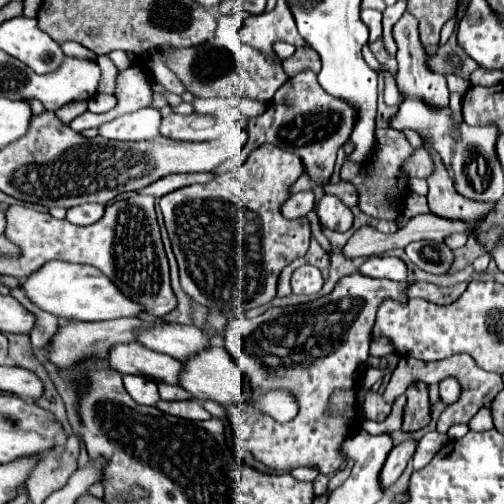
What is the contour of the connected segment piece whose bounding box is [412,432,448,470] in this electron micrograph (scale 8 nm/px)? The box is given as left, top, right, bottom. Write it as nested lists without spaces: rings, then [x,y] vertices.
[[[426,432],[422,436],[422,440],[418,442],[418,448],[416,448],[416,454],[412,458],[412,464],[414,464],[414,470],[422,470],[432,458],[434,454],[446,444],[448,436],[446,434],[438,434],[438,432]]]

